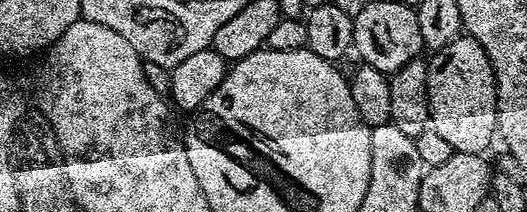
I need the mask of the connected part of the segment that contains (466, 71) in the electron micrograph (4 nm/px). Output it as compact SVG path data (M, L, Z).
M461 34L452 40L445 48L435 49L431 53L432 60L428 65L428 97L432 118L430 126L446 142L450 142L453 152L462 154L484 154L491 146L492 139L498 136L496 127L496 79L494 70L490 66L490 58L486 58L486 50L473 36Z

